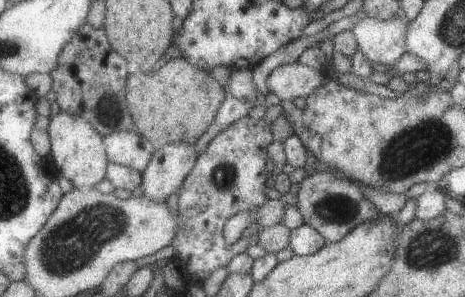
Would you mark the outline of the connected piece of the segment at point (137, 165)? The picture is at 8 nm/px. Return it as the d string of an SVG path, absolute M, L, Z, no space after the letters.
M136 131L115 132L104 136L104 141L110 162L130 167L141 174L152 161L155 148Z

